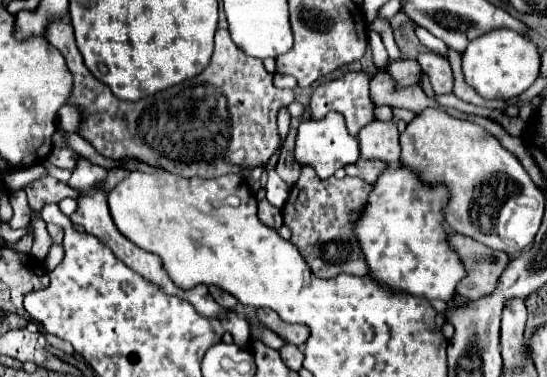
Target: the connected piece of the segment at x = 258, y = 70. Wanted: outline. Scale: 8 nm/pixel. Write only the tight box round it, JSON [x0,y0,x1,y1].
[45,19,295,179]

